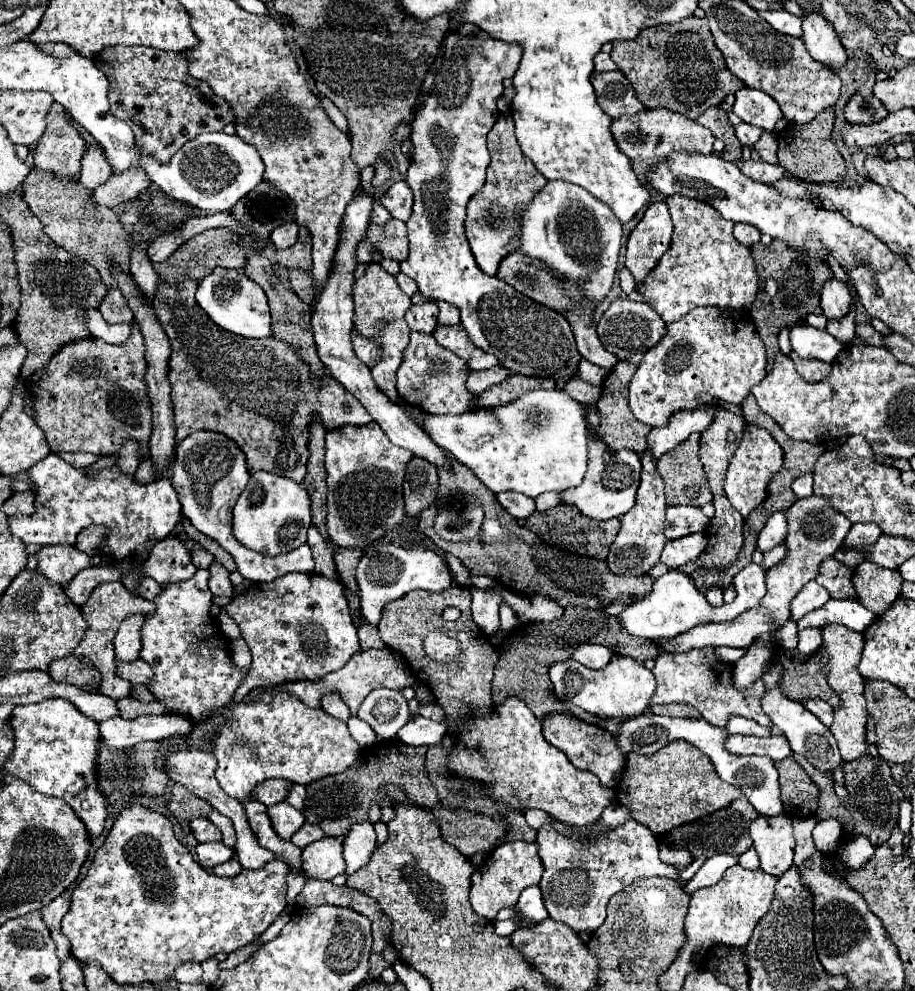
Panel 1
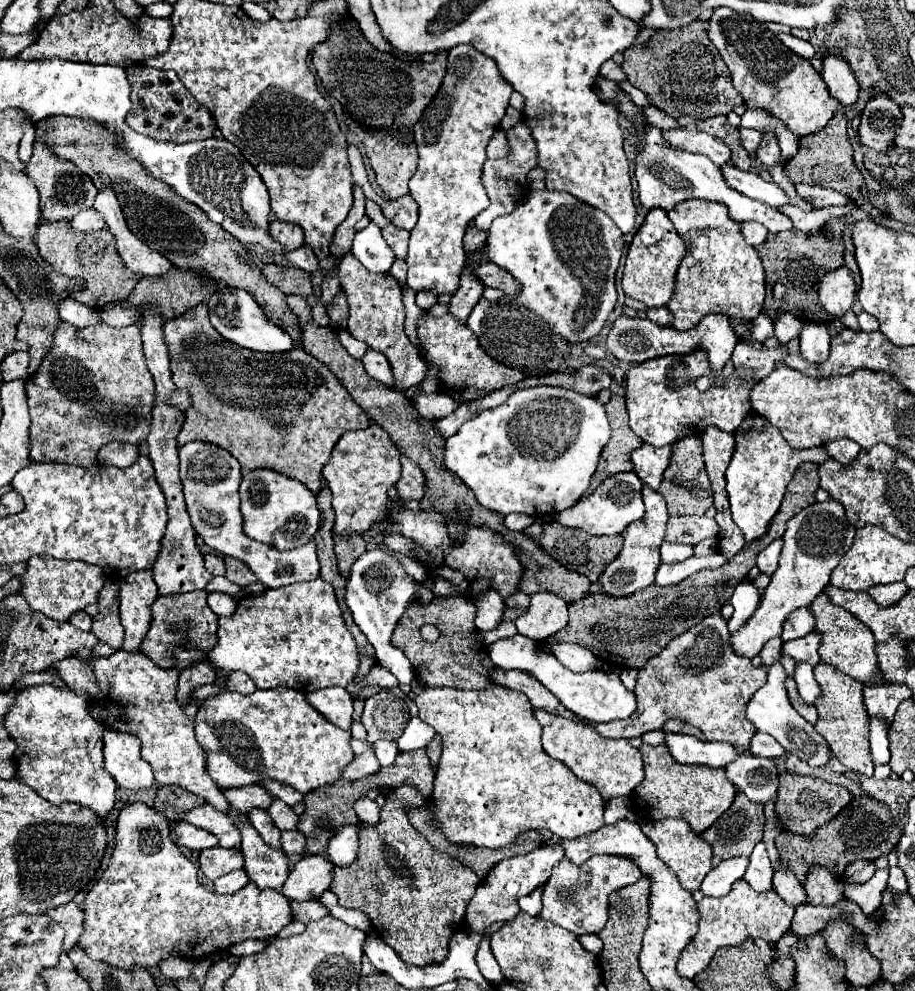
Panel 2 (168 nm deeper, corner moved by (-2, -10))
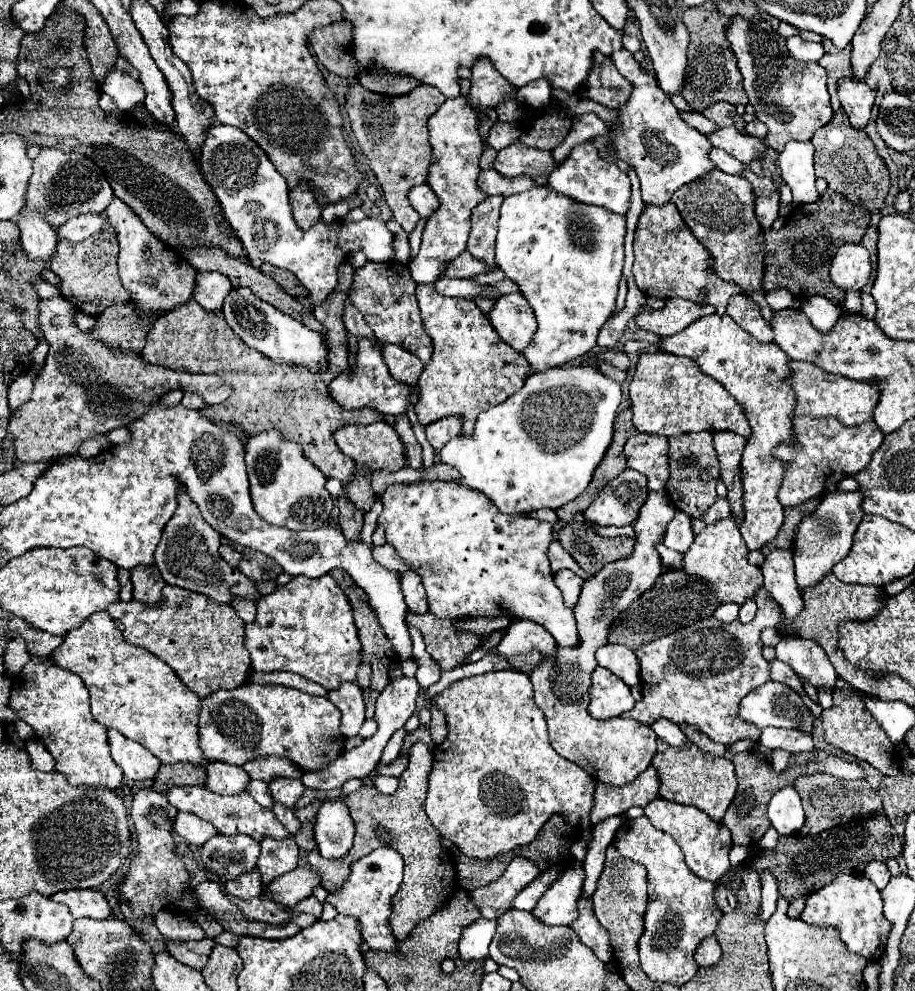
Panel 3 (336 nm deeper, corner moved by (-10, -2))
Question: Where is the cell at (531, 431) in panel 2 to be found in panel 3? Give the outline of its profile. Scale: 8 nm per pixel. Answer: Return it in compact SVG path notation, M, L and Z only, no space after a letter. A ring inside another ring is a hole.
M553 367L553 369L547 369L543 373L533 373L527 377L525 385L513 393L511 397L507 397L503 403L499 405L493 405L489 407L487 411L479 413L477 421L475 421L475 429L471 435L457 435L453 437L441 451L439 451L439 459L443 459L443 463L455 467L459 473L461 473L461 479L459 483L467 485L469 489L475 489L475 491L481 491L483 495L487 495L499 511L503 513L509 513L509 515L517 515L517 513L531 513L531 511L537 511L541 507L549 507L549 509L559 509L561 505L573 501L575 497L579 497L587 485L591 483L593 479L593 471L597 469L597 465L601 463L607 447L611 445L611 439L613 439L613 419L617 415L617 409L619 409L619 403L621 403L621 385L615 383L613 379L605 377L599 369L593 369L593 367L569 367L569 369L563 369L563 367Z

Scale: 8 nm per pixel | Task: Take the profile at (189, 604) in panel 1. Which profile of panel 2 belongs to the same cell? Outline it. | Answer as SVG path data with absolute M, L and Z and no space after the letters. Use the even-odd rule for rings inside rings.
M213 577L213 581L207 585L207 593L211 591L221 591L221 593L229 593L235 599L243 597L243 589L239 589L235 583L231 583L227 577Z

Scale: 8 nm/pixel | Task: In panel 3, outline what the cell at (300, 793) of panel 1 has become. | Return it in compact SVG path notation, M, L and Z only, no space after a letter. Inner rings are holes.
M263 757L263 759L255 759L251 763L245 763L243 769L247 769L247 773L251 775L251 779L259 779L263 783L271 783L279 777L285 779L301 779L301 769L297 769L291 761L287 759L279 759L279 757Z

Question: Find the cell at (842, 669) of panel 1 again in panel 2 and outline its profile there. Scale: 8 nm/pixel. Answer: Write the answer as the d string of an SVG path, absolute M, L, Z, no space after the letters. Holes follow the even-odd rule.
M819 663L815 667L815 679L823 689L821 699L815 703L819 719L815 723L815 731L829 743L831 753L847 767L861 775L873 775L873 759L869 753L869 715L863 705L863 685L855 679L835 671L835 667L827 663Z

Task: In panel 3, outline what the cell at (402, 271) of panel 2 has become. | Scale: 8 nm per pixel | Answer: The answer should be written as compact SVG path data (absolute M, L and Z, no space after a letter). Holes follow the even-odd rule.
M421 219L419 221L419 225L417 225L417 229L415 229L415 233L413 235L409 235L409 245L411 245L411 259L415 259L417 257L417 253L419 253L419 245L421 245L421 231L423 231L423 223L425 223L427 219Z

